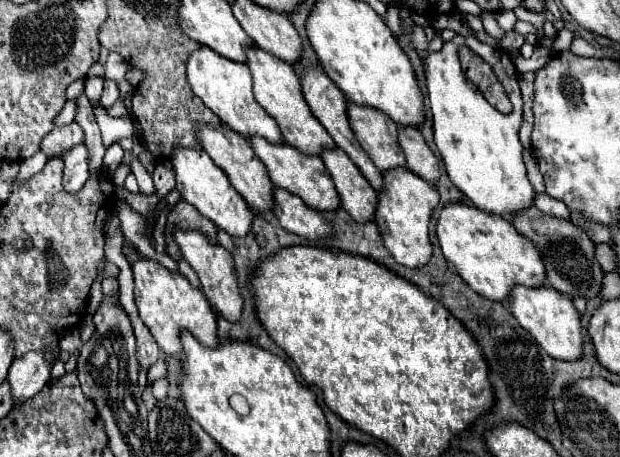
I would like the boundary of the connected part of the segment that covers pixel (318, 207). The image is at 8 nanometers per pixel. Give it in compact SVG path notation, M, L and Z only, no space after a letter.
M253 137L251 143L253 143L257 157L265 163L275 187L281 187L281 189L291 191L293 195L299 195L305 201L305 205L309 205L315 211L337 211L341 207L341 199L339 199L337 189L335 189L335 183L333 183L325 163L319 157L303 155L287 143L275 145L275 143L269 143L261 137Z

